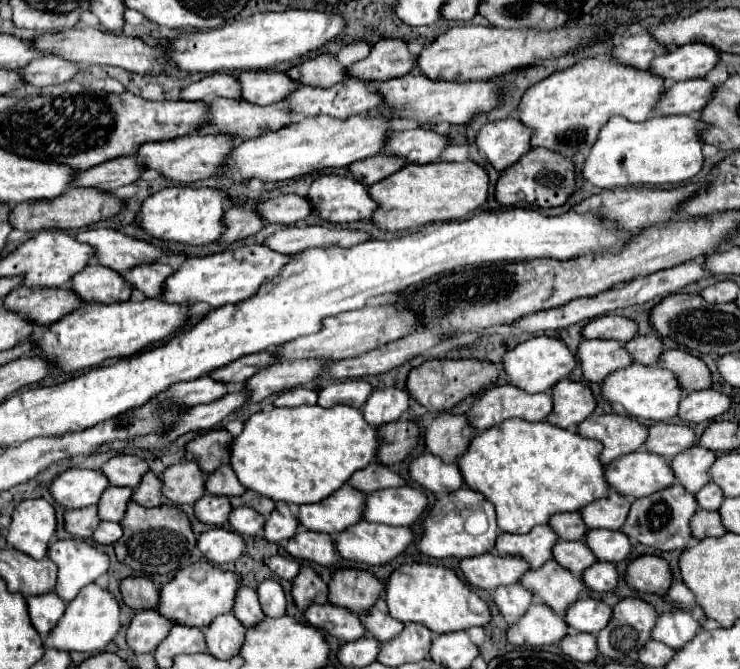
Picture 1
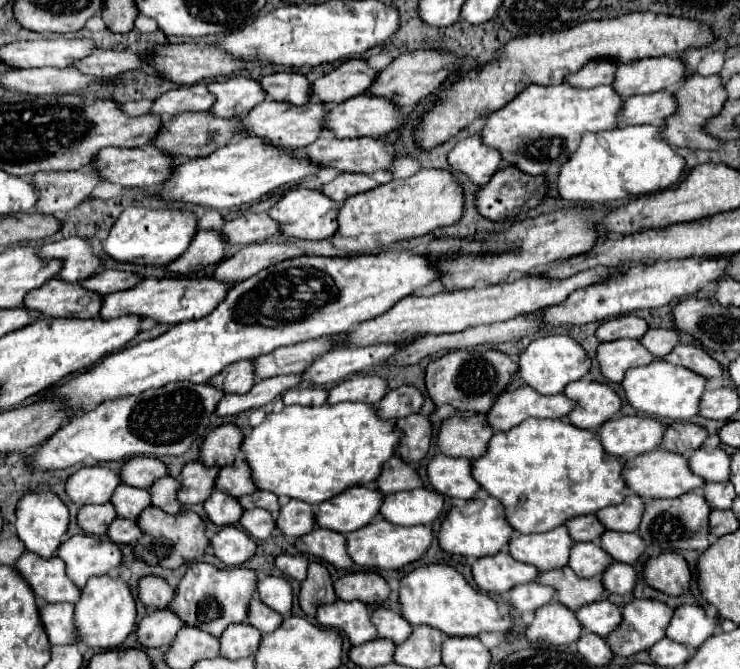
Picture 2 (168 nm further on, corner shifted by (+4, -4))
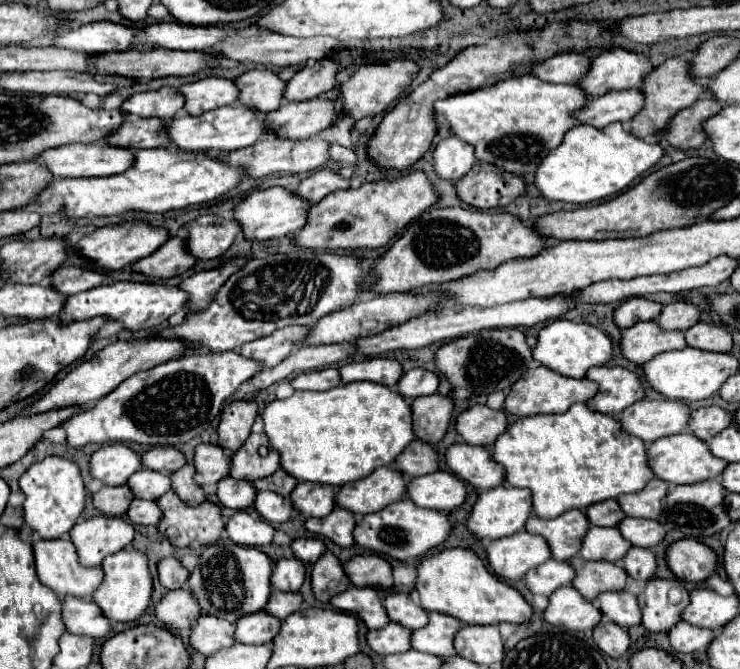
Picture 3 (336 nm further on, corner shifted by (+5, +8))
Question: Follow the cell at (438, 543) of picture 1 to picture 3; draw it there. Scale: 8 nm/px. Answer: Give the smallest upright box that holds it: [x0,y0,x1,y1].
[467,486,533,540]

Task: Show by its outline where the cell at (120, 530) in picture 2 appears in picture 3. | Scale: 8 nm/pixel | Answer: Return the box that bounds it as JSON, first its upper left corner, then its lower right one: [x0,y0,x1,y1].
[127,498,163,526]

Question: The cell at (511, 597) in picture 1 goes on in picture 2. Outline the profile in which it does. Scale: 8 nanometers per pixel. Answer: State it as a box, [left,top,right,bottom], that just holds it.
[510,580,554,614]

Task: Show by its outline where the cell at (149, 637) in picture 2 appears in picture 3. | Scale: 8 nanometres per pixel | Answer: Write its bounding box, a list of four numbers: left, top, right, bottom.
[155,590,201,630]

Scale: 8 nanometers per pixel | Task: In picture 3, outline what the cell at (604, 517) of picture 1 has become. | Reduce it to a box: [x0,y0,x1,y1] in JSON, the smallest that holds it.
[619,478,669,518]

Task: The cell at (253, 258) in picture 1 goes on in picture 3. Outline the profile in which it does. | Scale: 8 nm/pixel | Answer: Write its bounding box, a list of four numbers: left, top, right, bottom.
[59,282,187,330]

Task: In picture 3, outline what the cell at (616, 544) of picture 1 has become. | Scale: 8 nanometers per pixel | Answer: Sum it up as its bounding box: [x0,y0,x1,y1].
[619,518,665,548]

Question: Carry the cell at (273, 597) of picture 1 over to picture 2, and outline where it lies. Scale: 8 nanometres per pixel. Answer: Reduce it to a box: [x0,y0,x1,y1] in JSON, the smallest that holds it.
[258,576,292,616]

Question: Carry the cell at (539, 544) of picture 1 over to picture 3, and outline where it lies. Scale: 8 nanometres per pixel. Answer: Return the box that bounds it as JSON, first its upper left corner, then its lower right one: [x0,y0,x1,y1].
[525,510,591,560]

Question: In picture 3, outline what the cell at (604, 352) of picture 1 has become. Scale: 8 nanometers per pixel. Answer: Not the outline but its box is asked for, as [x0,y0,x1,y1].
[621,320,685,364]

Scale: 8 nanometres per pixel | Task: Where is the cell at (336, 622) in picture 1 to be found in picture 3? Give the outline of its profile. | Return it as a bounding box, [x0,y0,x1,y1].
[331,586,389,630]

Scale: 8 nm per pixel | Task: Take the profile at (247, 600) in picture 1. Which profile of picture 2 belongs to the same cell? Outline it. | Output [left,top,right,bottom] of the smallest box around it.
[248,598,284,634]

